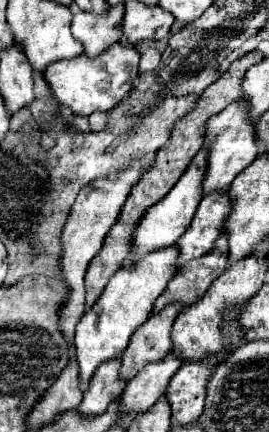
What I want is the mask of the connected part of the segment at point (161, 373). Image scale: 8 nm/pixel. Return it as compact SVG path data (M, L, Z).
M170 351L162 363L150 363L150 367L144 367L142 373L138 373L134 379L128 381L124 393L122 393L122 409L124 413L134 413L150 409L166 391L166 383L170 383L172 375L180 369L182 359Z

